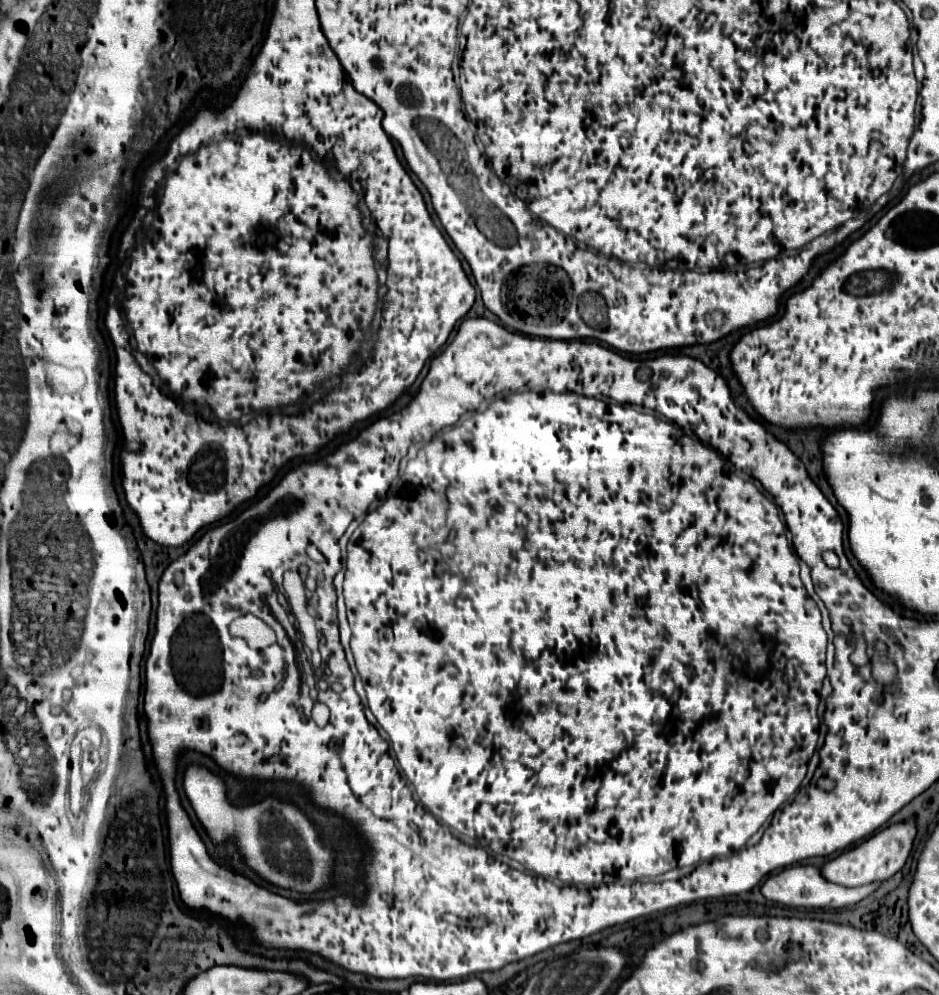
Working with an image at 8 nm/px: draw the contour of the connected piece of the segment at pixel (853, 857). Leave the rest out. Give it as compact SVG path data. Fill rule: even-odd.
M908 819L896 825L890 825L878 833L874 833L872 837L868 837L866 841L862 841L860 845L844 851L842 855L838 855L836 859L828 861L822 867L822 873L828 877L828 881L836 881L840 885L848 885L848 887L858 887L858 885L866 885L872 881L886 881L890 879L894 873L898 873L906 859L910 857L914 839L916 839L916 819Z

